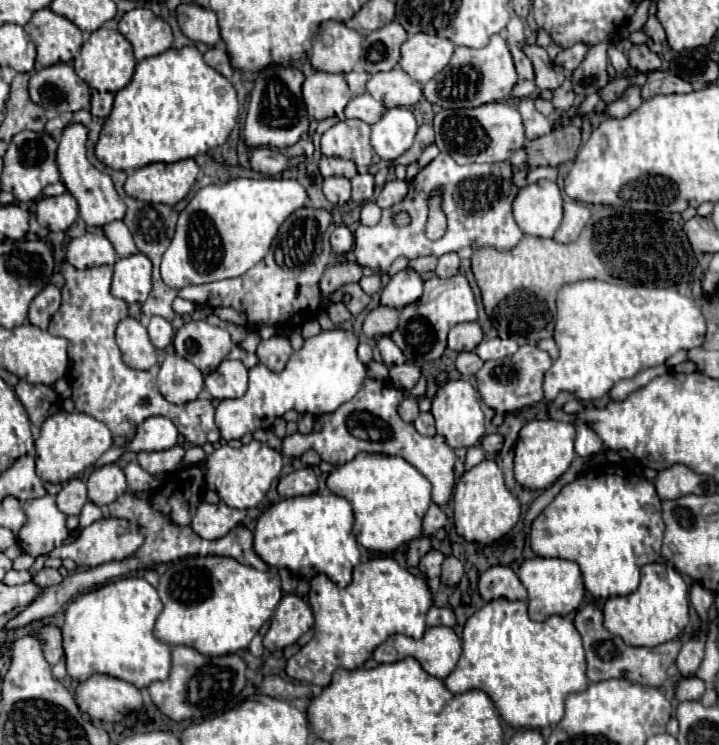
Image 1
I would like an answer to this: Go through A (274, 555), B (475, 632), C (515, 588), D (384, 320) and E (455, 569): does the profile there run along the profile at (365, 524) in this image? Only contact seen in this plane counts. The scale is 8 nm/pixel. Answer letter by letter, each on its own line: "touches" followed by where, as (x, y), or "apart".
A: touches (353, 513)
B: apart
C: apart
D: apart
E: apart

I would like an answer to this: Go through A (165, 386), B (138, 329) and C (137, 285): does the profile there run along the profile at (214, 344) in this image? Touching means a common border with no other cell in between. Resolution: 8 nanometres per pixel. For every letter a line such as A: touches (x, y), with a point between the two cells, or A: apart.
A: touches (189, 361)
B: apart
C: apart

